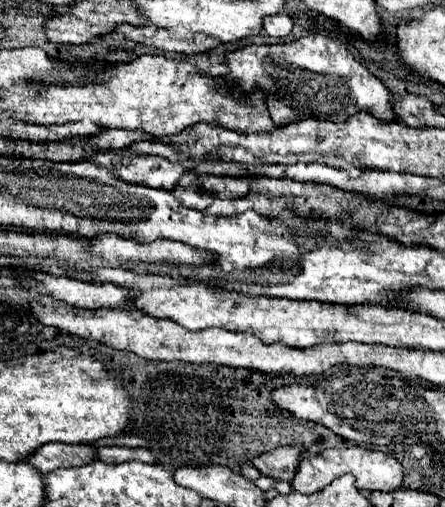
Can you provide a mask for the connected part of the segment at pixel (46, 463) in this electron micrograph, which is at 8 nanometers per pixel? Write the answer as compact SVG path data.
M48 443L46 447L38 447L34 455L26 461L34 465L40 473L48 473L60 467L76 467L88 465L94 461L96 449L90 445L64 445L64 443Z

